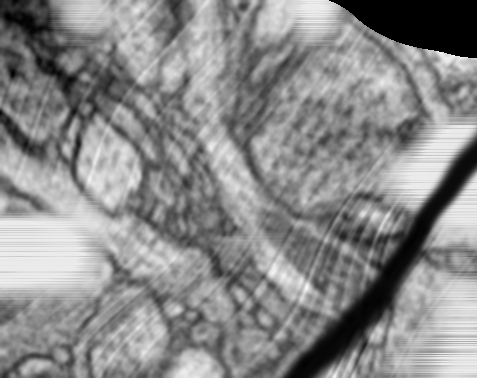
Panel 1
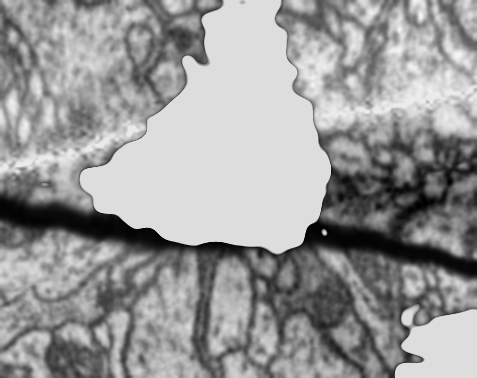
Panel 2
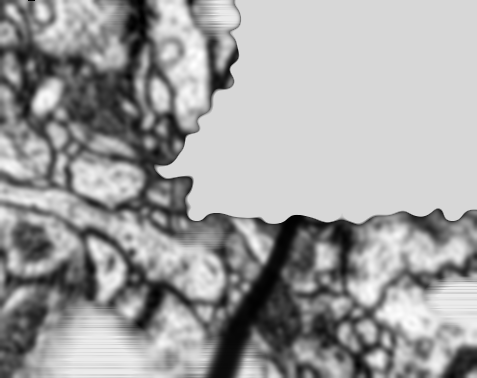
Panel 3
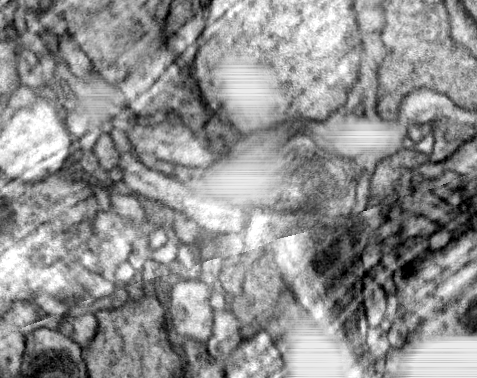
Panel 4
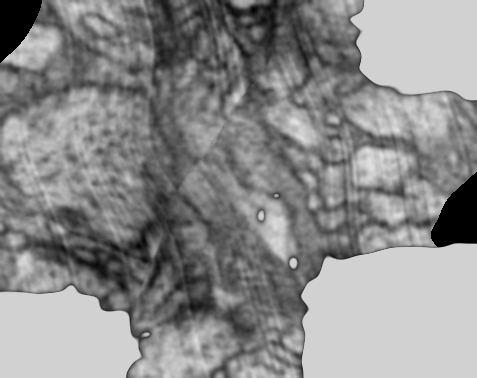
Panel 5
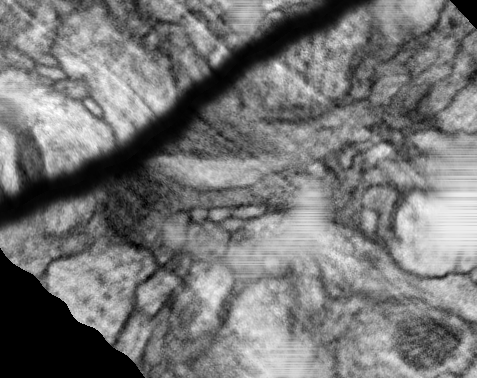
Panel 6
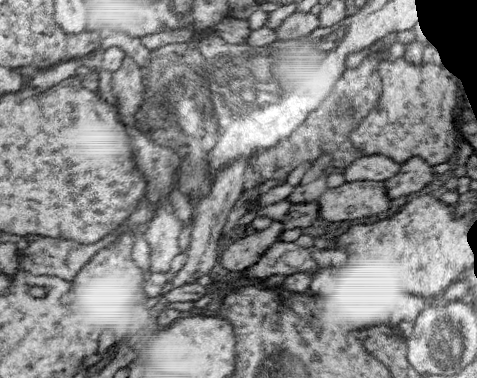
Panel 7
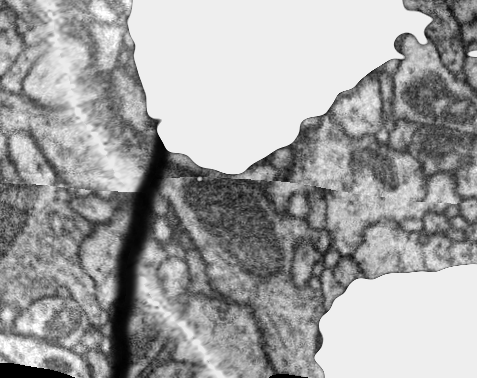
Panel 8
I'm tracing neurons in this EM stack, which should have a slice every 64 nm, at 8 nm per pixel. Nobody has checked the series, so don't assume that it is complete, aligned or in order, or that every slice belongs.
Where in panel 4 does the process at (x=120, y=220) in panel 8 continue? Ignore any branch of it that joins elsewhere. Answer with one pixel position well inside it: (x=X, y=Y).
(x=132, y=369)

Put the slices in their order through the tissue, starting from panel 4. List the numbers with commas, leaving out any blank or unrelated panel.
4, 7, 2, 5, 6, 1, 3, 8

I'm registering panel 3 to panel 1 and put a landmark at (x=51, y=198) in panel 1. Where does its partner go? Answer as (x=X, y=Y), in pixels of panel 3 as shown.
(x=50, y=205)

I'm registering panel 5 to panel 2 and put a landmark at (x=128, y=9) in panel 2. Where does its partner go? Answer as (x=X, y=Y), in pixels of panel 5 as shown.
(x=67, y=5)

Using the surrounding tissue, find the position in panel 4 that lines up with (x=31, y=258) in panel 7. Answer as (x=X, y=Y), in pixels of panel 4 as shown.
(x=187, y=3)

